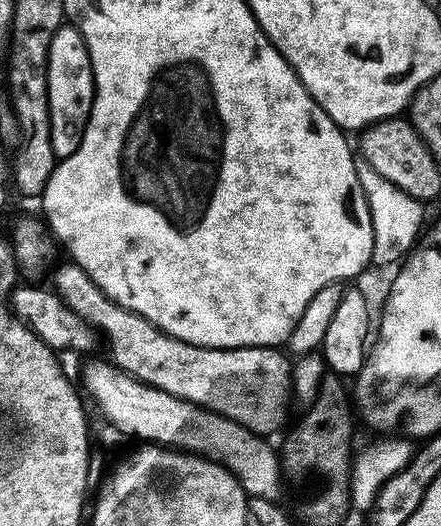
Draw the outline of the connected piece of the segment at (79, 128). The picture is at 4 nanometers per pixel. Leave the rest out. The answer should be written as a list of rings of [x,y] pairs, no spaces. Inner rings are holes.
[[[63,25],[52,37],[52,45],[46,58],[46,92],[50,102],[50,140],[59,160],[72,157],[80,149],[80,141],[90,120],[94,104],[94,70],[90,54],[84,45],[84,37],[77,26]]]

